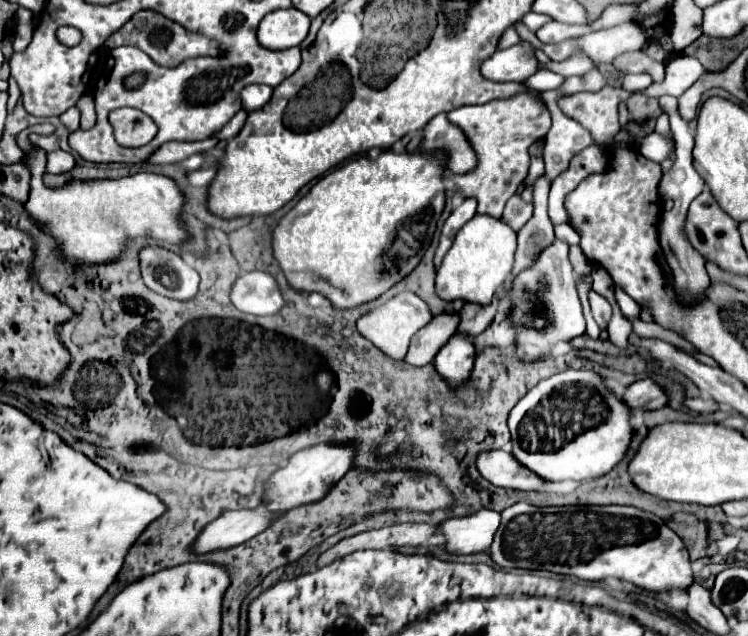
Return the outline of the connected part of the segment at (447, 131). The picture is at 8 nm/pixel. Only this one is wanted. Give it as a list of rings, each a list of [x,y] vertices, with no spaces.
[[[445,114],[435,116],[425,128],[423,128],[423,140],[421,140],[423,152],[445,152],[445,168],[455,174],[465,174],[469,168],[475,168],[475,152],[471,152],[471,144],[467,138],[463,138],[463,132],[445,120]]]

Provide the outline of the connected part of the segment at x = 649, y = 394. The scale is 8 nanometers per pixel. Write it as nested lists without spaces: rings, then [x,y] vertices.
[[[651,378],[637,380],[627,388],[627,392],[621,396],[623,404],[627,404],[631,410],[659,410],[667,406],[667,394],[661,386],[657,386]]]

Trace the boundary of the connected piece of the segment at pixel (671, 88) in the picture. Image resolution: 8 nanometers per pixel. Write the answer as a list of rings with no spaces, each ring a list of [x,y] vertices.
[[[679,56],[679,58],[675,58],[675,60],[671,60],[669,64],[667,64],[667,68],[665,68],[665,80],[663,80],[663,84],[657,84],[657,86],[663,86],[663,92],[659,94],[659,96],[663,96],[663,94],[667,94],[667,96],[675,96],[675,98],[679,98],[687,88],[691,88],[703,74],[705,74],[707,70],[699,64],[699,60],[695,60],[695,58],[689,58],[689,56]]]

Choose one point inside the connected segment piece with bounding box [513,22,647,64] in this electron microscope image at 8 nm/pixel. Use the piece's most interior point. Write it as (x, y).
(603, 45)

